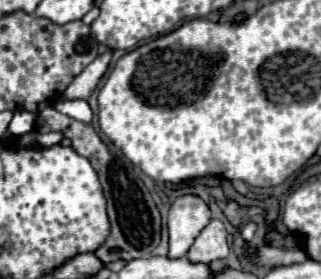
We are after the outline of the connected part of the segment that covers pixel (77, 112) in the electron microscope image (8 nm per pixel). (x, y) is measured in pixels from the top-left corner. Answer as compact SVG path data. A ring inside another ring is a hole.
M78 99L78 101L56 101L54 107L60 113L64 113L64 115L68 115L72 119L78 119L78 121L84 121L84 123L90 123L92 121L92 109L82 99Z

